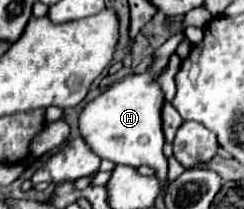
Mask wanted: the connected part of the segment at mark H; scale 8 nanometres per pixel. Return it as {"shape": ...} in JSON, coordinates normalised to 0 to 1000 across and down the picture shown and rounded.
{"shape":[[[754,158],[697,177],[664,225],[648,225],[648,244],[631,244],[631,292],[607,340],[525,359],[508,388],[467,397],[418,455],[369,483],[328,541],[328,636],[352,665],[352,684],[385,713],[385,732],[402,732],[418,761],[467,770],[475,789],[533,789],[533,799],[615,789],[623,809],[639,809],[656,885],[680,876],[680,818],[689,818],[689,770],[664,732],[672,694],[664,502],[680,474],[639,378],[680,330],[689,273],[721,244],[746,187]]]}

